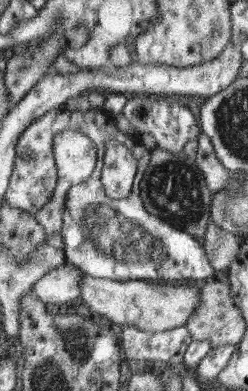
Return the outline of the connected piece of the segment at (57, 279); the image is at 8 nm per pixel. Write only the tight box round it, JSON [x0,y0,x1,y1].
[30,261,86,304]

